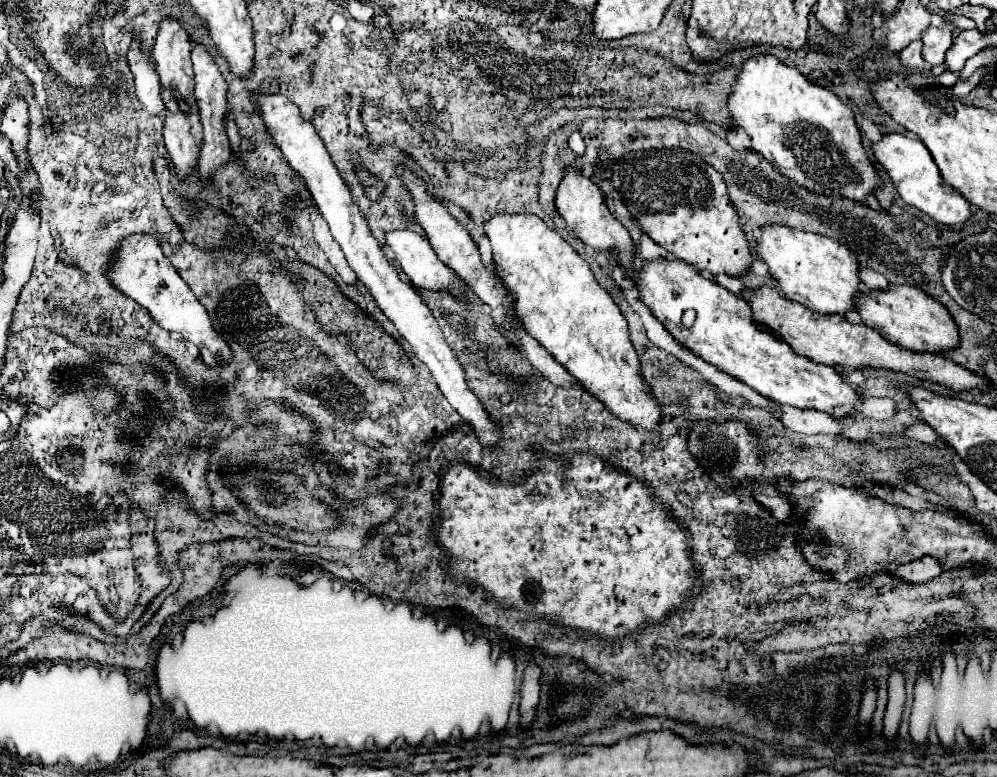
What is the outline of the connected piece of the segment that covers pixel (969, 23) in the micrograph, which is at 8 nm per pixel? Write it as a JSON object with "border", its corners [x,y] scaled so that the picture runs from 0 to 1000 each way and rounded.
{"border":[[[950,15],[946,19],[946,22],[955,26],[958,33],[966,39],[980,36],[979,30],[975,24],[967,22],[967,21],[960,21]]]}

